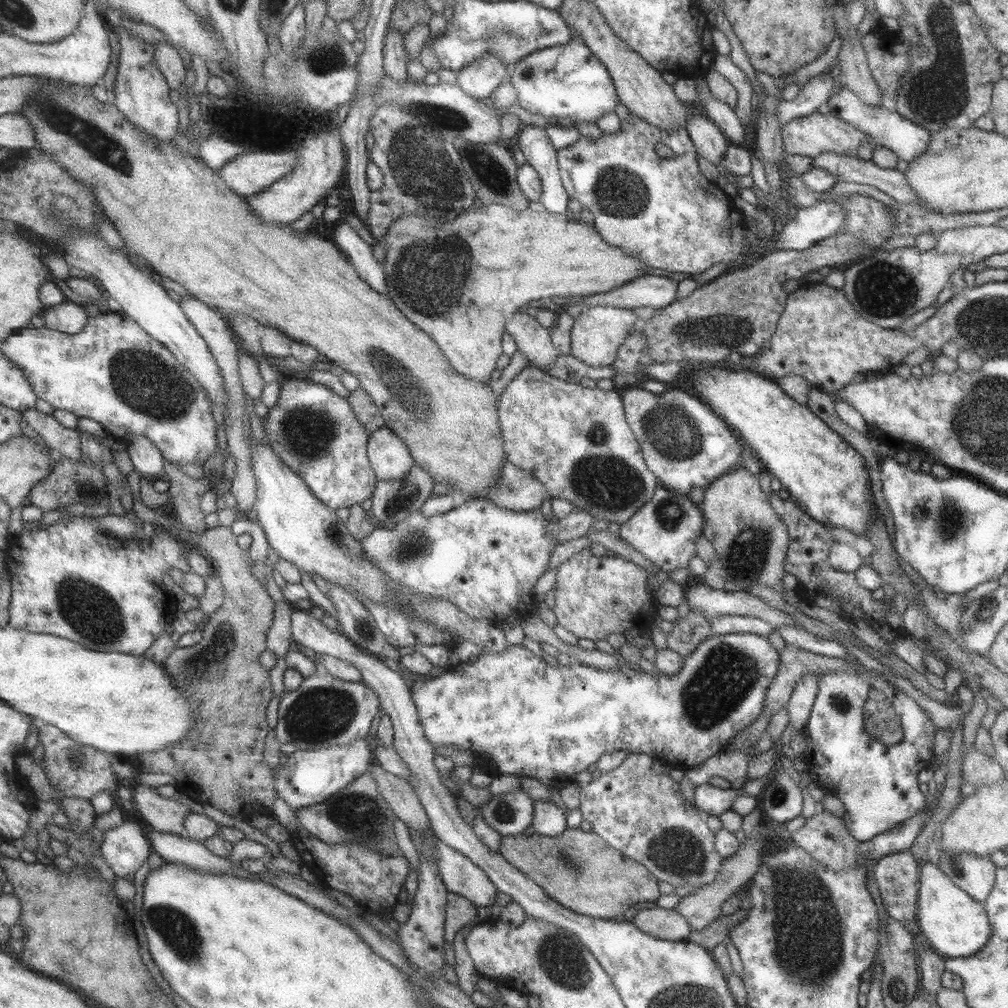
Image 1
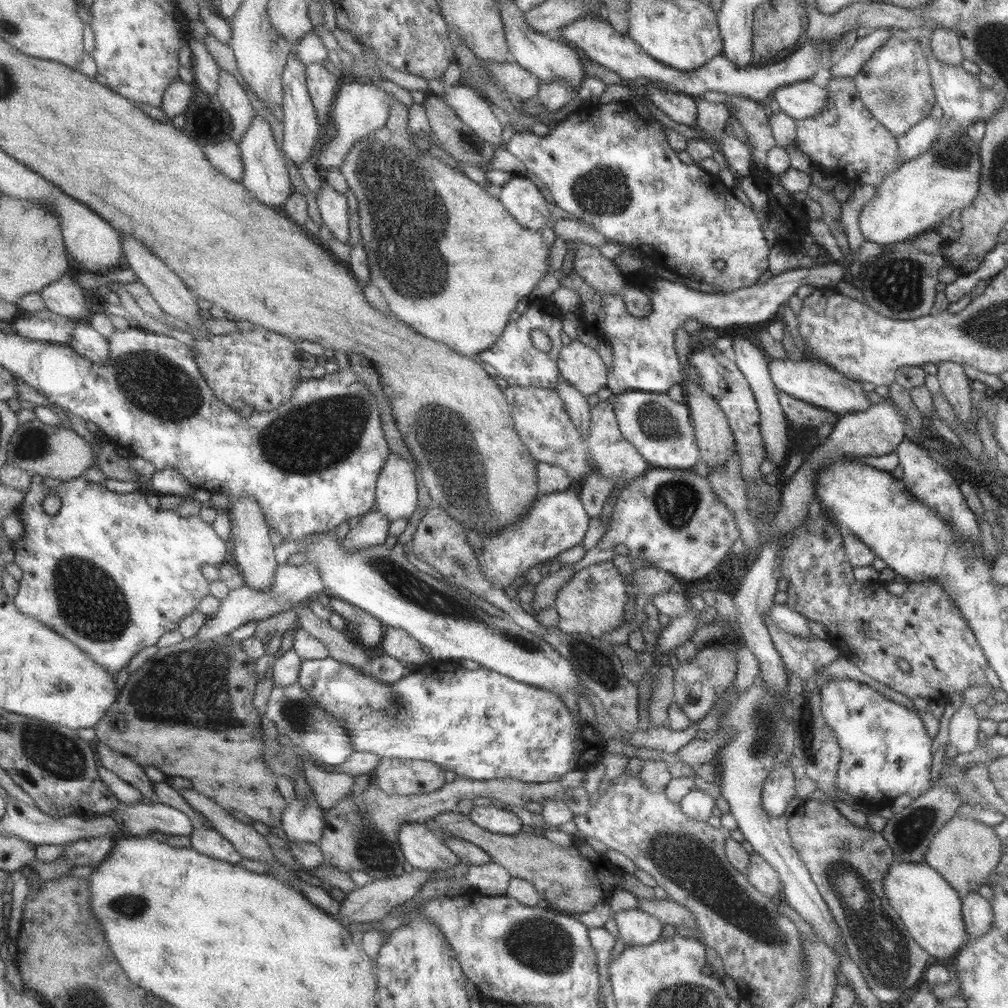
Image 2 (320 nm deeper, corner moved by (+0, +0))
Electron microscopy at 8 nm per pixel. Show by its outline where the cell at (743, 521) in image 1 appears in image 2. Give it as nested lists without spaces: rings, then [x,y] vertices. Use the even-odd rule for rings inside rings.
[[[683,379],[682,387],[684,393],[683,401],[689,409],[691,424],[694,428],[699,459],[705,462],[708,468],[720,467],[735,450],[735,437],[727,417],[718,405],[718,402],[715,402],[715,399],[710,394],[707,394],[699,385],[693,384],[689,379]]]

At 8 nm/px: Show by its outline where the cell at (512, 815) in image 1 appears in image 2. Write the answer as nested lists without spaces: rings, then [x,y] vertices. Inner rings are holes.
[[[473,805],[466,815],[479,828],[494,834],[517,834],[521,831],[521,820],[514,811],[503,811],[491,806]]]

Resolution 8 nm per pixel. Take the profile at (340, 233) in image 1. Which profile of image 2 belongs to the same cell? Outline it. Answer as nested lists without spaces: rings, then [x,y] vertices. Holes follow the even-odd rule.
[[[321,177],[318,192],[314,196],[317,211],[322,224],[334,234],[334,239],[347,244],[349,240],[349,224],[347,200],[345,194],[337,192],[335,188]]]

